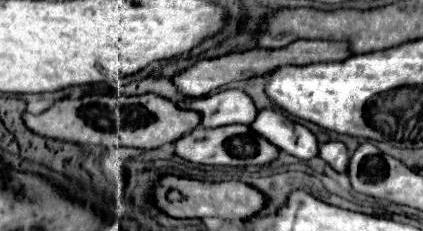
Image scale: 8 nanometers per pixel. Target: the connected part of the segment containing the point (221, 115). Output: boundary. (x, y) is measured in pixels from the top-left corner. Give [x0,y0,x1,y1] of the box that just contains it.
[176,89,258,127]

